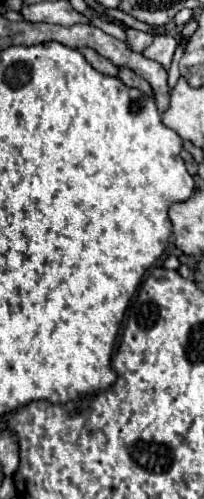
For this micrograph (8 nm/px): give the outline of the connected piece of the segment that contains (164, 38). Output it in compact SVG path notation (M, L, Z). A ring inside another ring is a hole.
M158 34L158 36L154 36L152 44L142 54L144 54L144 58L150 58L150 60L162 64L164 70L168 70L172 58L174 58L176 46L178 46L176 38L168 36L168 34Z

